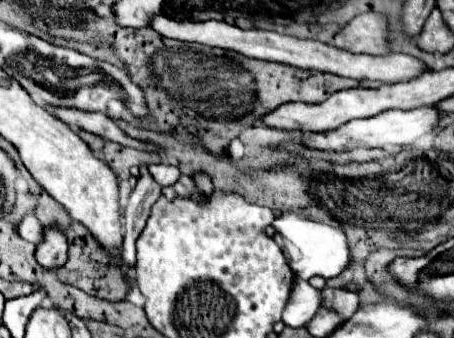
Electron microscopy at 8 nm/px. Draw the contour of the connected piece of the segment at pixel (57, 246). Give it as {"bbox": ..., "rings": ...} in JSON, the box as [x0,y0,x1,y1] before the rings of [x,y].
{"bbox":[36,229,68,271],"rings":[[[44,229],[44,243],[36,247],[36,261],[44,269],[54,271],[66,263],[66,251],[68,243],[64,233],[60,233],[58,229]]]}

